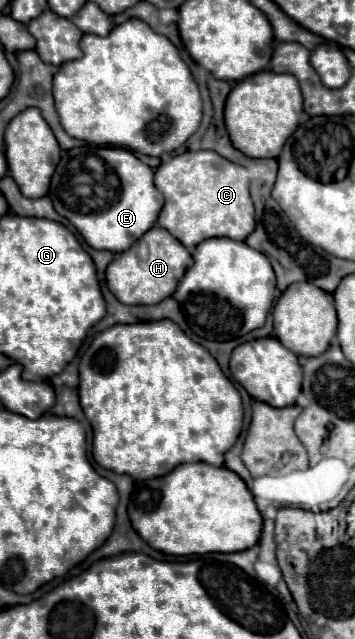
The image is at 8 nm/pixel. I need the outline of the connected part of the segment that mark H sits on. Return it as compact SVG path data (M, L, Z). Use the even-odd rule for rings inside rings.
M151 228L129 250L115 256L107 268L107 286L123 304L157 304L175 292L179 280L191 264L191 254L177 238L173 238L165 228Z

